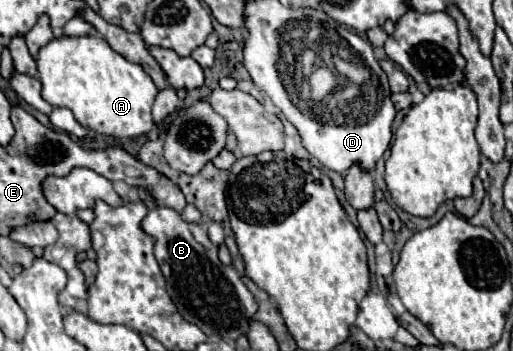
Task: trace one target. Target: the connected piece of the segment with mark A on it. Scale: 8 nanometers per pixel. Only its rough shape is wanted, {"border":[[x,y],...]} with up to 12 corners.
{"border":[[100,37],[38,55],[42,95],[102,135],[152,131],[158,87]]}

